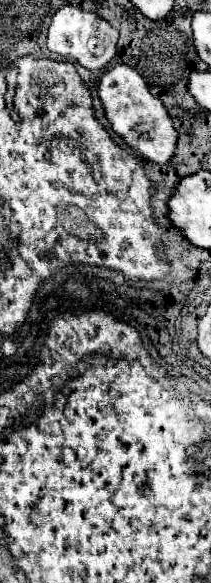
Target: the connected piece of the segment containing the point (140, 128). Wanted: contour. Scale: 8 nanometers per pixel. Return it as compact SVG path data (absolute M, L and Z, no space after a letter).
M115 64L101 76L99 100L113 132L119 134L133 150L155 164L167 164L173 158L177 148L177 130L173 128L173 122L161 100L149 92L145 80L131 66Z

